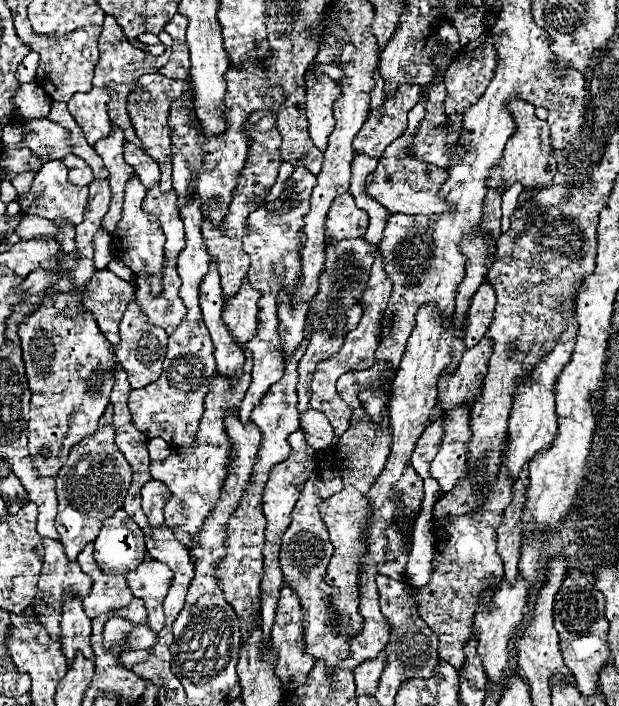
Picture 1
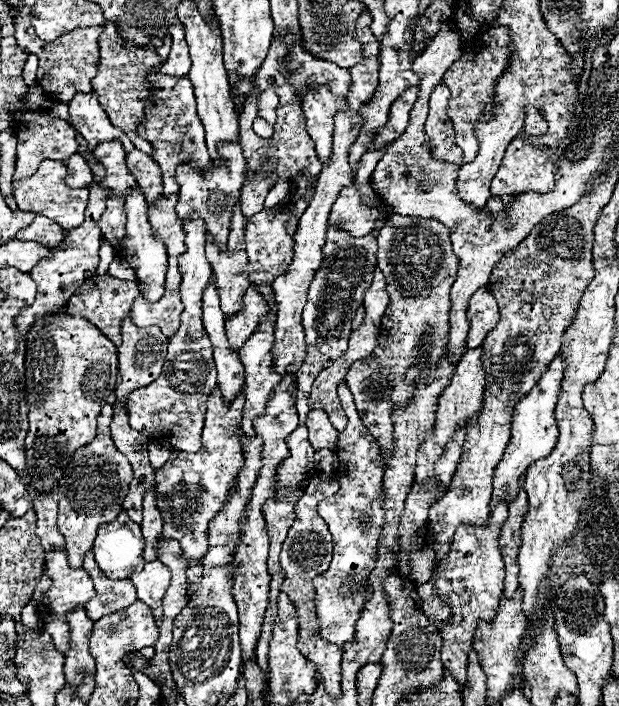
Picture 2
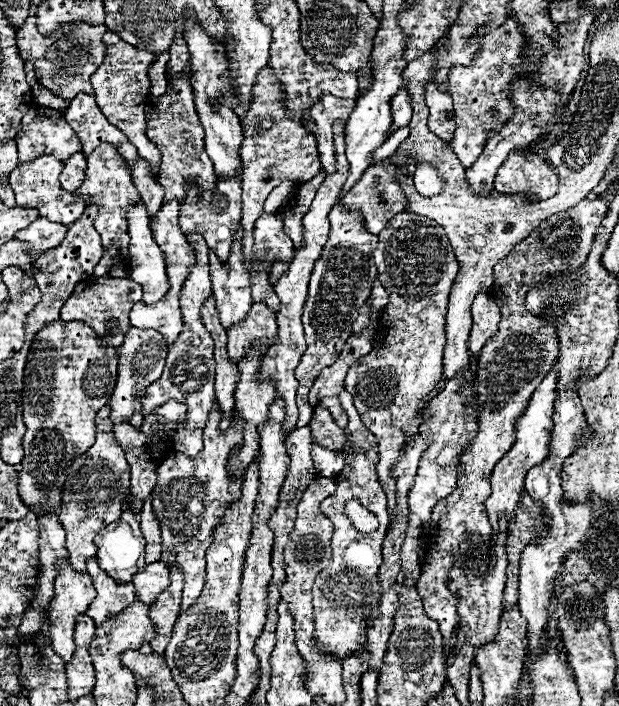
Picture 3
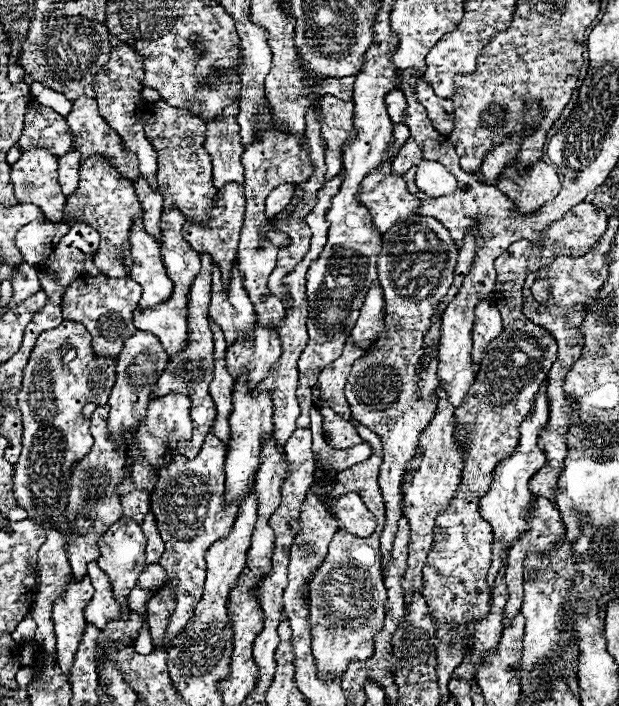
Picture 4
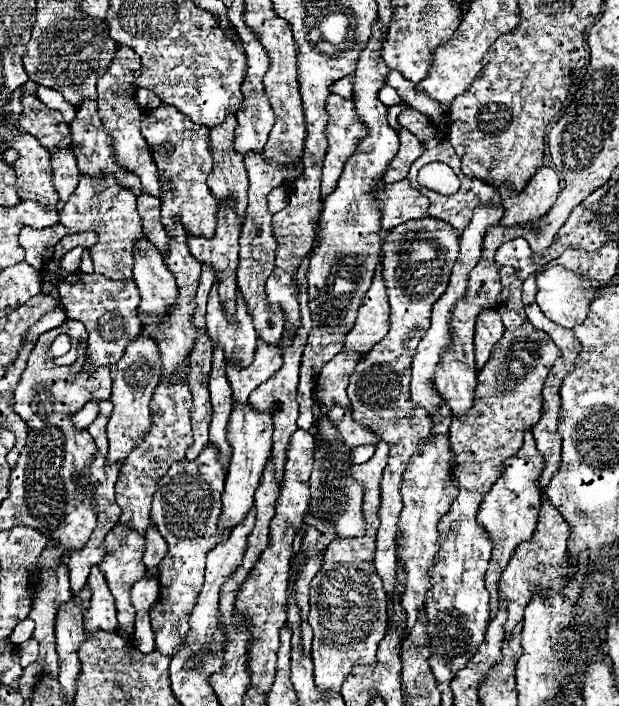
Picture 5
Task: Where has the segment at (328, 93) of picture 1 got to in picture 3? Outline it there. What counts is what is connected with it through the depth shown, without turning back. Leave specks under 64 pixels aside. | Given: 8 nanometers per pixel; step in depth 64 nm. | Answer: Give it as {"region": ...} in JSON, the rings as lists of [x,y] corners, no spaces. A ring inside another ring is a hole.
{"region":[[[324,94],[306,112],[306,130],[310,130],[316,136],[320,162],[326,168],[326,172],[334,172],[334,168],[336,168],[332,126],[336,122],[346,122],[354,110],[354,104],[356,104],[354,100],[344,100],[344,98],[332,96],[332,94]]]}

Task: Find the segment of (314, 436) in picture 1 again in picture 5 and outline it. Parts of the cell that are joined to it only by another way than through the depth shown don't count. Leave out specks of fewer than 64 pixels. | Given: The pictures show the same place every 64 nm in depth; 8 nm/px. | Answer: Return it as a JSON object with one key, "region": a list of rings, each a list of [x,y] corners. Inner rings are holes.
{"region":[[[326,408],[324,412],[328,412],[328,418],[336,424],[338,432],[342,434],[342,440],[348,448],[354,446],[376,446],[378,444],[378,436],[368,428],[358,424],[352,418],[352,410],[350,408]]]}

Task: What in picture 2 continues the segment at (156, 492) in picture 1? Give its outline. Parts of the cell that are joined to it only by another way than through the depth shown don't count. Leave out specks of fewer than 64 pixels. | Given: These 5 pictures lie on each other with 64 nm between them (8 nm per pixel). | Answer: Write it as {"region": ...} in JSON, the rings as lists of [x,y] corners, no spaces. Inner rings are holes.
{"region":[[[150,488],[150,492],[144,496],[144,514],[142,514],[142,534],[146,540],[146,548],[144,548],[144,560],[146,562],[154,562],[158,558],[156,554],[156,542],[162,534],[162,520],[160,520],[160,512],[156,508],[156,488]]]}

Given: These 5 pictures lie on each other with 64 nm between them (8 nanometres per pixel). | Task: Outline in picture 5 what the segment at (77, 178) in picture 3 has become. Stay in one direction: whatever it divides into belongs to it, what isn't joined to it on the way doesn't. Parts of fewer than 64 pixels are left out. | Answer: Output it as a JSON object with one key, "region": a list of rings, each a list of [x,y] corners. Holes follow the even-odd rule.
{"region":[[[60,150],[60,152],[52,154],[50,162],[52,162],[52,184],[58,192],[60,202],[66,202],[74,194],[74,190],[78,188],[78,182],[80,182],[76,158],[70,150]]]}

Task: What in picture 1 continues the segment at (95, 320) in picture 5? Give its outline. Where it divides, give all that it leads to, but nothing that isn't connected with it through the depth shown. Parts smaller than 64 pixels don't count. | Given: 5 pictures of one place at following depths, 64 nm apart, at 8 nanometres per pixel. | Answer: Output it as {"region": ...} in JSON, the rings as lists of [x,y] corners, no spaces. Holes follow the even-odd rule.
{"region":[[[94,272],[92,280],[82,290],[82,308],[88,310],[98,328],[104,332],[110,344],[118,344],[118,324],[128,302],[134,298],[134,288],[130,282],[120,280],[112,272]]]}

